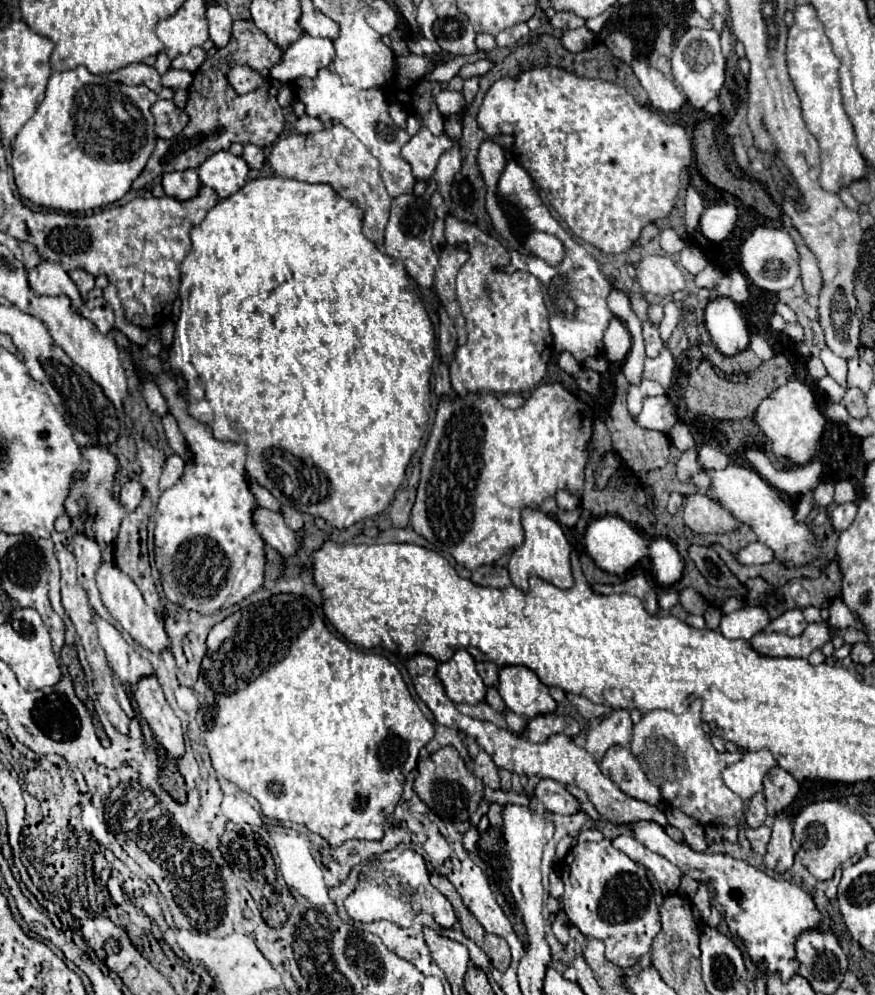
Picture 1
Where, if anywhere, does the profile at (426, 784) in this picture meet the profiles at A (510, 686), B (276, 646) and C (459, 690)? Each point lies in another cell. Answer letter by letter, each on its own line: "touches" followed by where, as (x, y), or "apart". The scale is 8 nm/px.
A: apart
B: touches (415, 764)
C: apart

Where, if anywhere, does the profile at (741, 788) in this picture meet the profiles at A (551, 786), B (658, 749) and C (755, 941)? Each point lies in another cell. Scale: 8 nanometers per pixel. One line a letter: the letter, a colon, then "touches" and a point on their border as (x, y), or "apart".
A: apart
B: touches (726, 784)
C: apart

